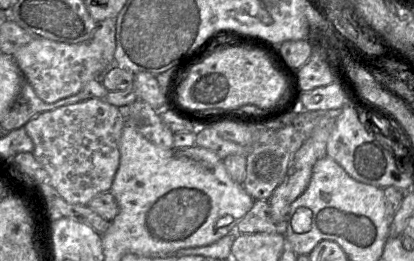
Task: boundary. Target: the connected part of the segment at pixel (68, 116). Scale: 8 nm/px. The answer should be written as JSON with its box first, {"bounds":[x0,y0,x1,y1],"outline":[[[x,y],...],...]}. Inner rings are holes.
{"bounds":[24,98,123,205],"outline":[[[99,98],[42,112],[24,125],[34,144],[32,153],[47,171],[49,184],[64,200],[80,205],[110,191],[119,167],[123,127],[123,111]]]}

